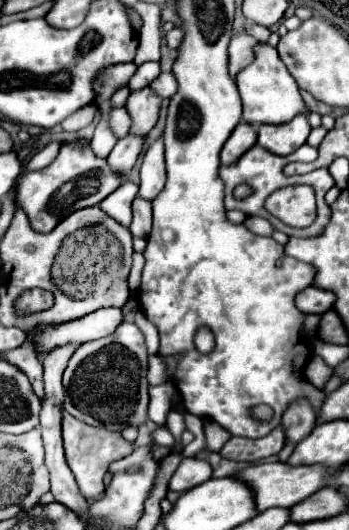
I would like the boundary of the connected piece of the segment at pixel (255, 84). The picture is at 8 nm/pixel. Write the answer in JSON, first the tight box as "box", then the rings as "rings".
{"box":[235,43,309,127],"rings":[[[261,43],[255,47],[255,61],[235,75],[235,83],[243,99],[243,121],[253,127],[263,123],[281,125],[291,121],[297,115],[309,113],[307,105],[299,95],[299,87],[295,79],[291,79],[291,73],[287,71],[287,67],[283,67],[283,61],[279,59],[277,51],[267,43]]]}

